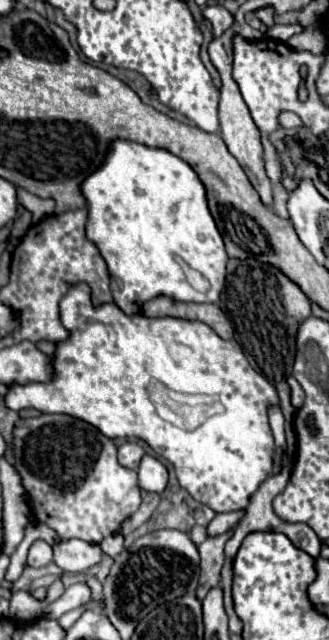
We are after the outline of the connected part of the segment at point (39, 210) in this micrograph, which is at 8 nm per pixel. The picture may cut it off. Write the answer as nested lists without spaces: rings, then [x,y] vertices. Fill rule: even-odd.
[[[21,187],[17,189],[17,199],[19,199],[19,205],[33,215],[31,223],[39,223],[41,219],[53,215],[53,207],[55,207],[53,199],[41,199],[41,197],[37,197]]]

